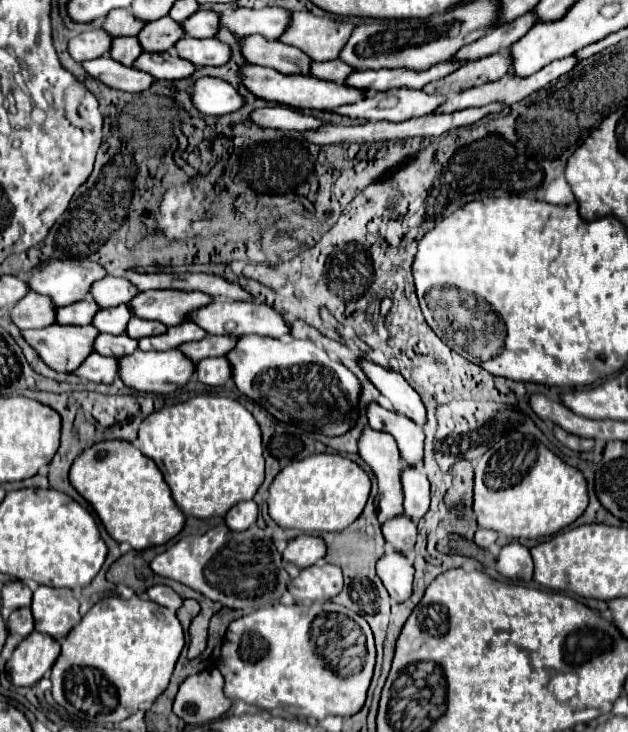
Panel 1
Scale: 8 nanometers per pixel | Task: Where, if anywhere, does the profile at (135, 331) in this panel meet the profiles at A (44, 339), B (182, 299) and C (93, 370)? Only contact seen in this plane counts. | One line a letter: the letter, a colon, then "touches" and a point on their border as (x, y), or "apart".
A: apart
B: touches (151, 320)
C: apart

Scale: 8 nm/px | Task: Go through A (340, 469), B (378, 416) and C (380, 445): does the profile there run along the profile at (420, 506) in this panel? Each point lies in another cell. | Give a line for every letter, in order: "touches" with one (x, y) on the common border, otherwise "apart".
A: apart
B: touches (410, 465)
C: touches (402, 488)

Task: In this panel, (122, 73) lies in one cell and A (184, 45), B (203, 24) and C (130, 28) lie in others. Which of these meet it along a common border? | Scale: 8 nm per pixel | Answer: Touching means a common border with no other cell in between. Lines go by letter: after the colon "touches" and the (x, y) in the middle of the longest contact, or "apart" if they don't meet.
A: apart
B: apart
C: apart

